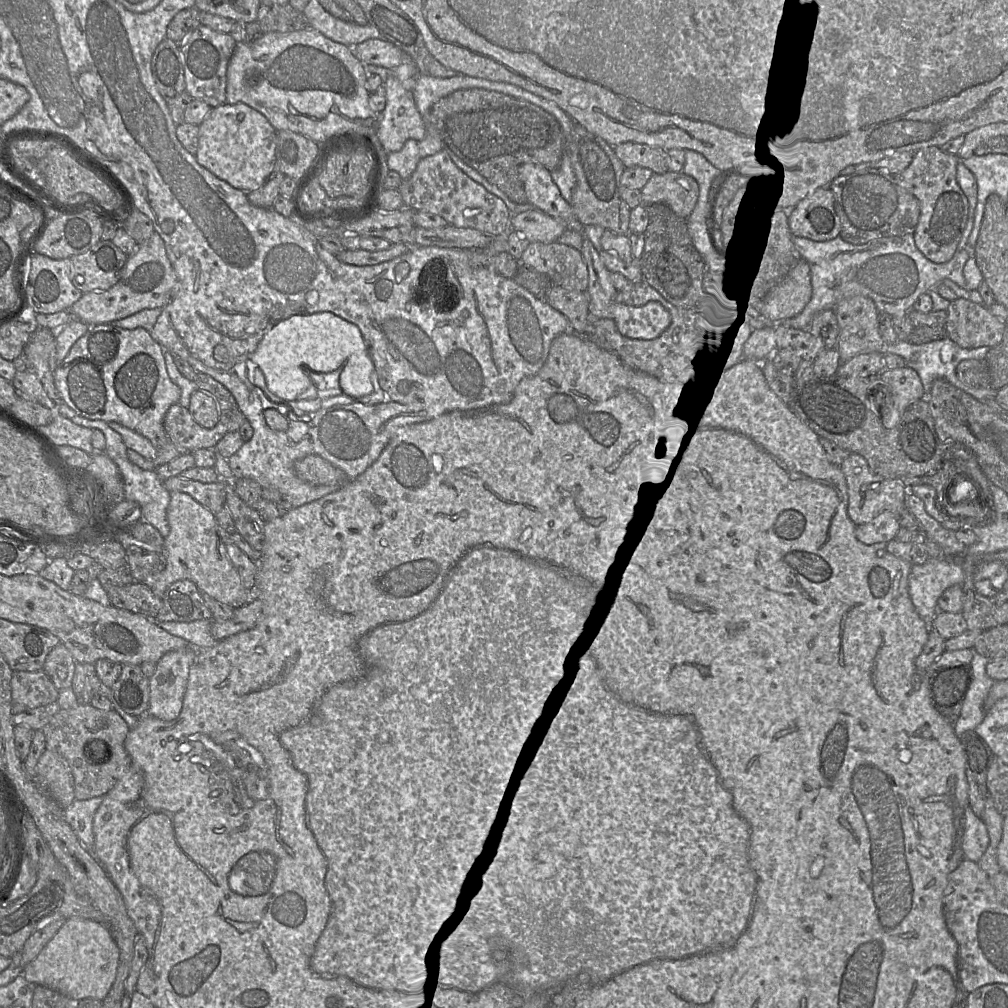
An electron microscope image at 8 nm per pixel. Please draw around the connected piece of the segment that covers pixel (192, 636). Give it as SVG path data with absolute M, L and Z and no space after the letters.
M212 619L193 622L158 622L155 623L169 634L186 640L196 649L209 649L218 641L211 635Z

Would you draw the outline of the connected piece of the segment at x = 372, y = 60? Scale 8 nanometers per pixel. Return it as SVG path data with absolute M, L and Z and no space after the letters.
M368 39L352 48L356 58L363 65L376 65L395 69L402 63L402 50L389 41Z

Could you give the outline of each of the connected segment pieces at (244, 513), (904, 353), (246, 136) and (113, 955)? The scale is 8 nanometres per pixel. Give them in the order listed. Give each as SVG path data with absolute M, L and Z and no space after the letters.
M227 482L225 506L231 514L237 533L256 551L264 545L265 522L256 509L247 506L236 494L233 482Z
M947 336L941 340L935 340L921 345L913 345L908 341L898 341L894 344L885 345L883 354L894 354L902 357L906 366L912 368L917 372L923 385L924 395L927 396L930 393L932 383L936 379L944 379L956 388L968 392L971 387L962 383L955 374L956 366L959 361L956 359L959 357L957 350L965 349L959 347Z
M243 103L212 108L199 125L196 161L219 179L243 192L259 189L276 163L277 131L267 118Z
M70 917L38 956L24 967L22 975L29 982L49 987L69 998L102 1001L115 981L119 955L107 925L83 917Z

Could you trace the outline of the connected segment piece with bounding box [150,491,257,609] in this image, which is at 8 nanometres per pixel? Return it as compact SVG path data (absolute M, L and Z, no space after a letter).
M170 492L170 503L167 508L169 534L164 540L163 559L165 570L150 581L152 592L162 598L170 585L180 580L190 580L215 600L240 608L253 599L255 590L247 590L241 582L237 570L229 560L225 546L220 538L220 526L212 513L190 495L182 492Z

